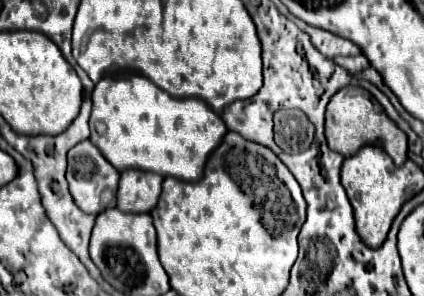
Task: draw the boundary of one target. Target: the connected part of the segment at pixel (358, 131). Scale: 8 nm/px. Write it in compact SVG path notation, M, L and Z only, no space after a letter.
M336 92L326 108L326 138L330 150L352 156L356 150L360 150L364 144L384 144L382 148L390 154L396 166L404 164L408 160L408 138L406 134L386 116L382 106L372 100L368 94L344 94Z

